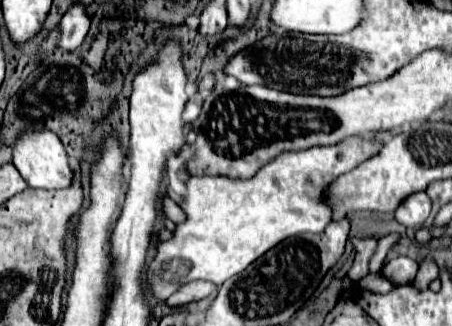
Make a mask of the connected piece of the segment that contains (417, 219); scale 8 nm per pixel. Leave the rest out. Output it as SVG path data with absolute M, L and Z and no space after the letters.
M419 192L419 194L411 194L411 198L403 200L403 206L399 206L399 210L395 210L395 218L405 228L419 230L425 224L429 212L431 212L431 200L427 198L427 194Z

